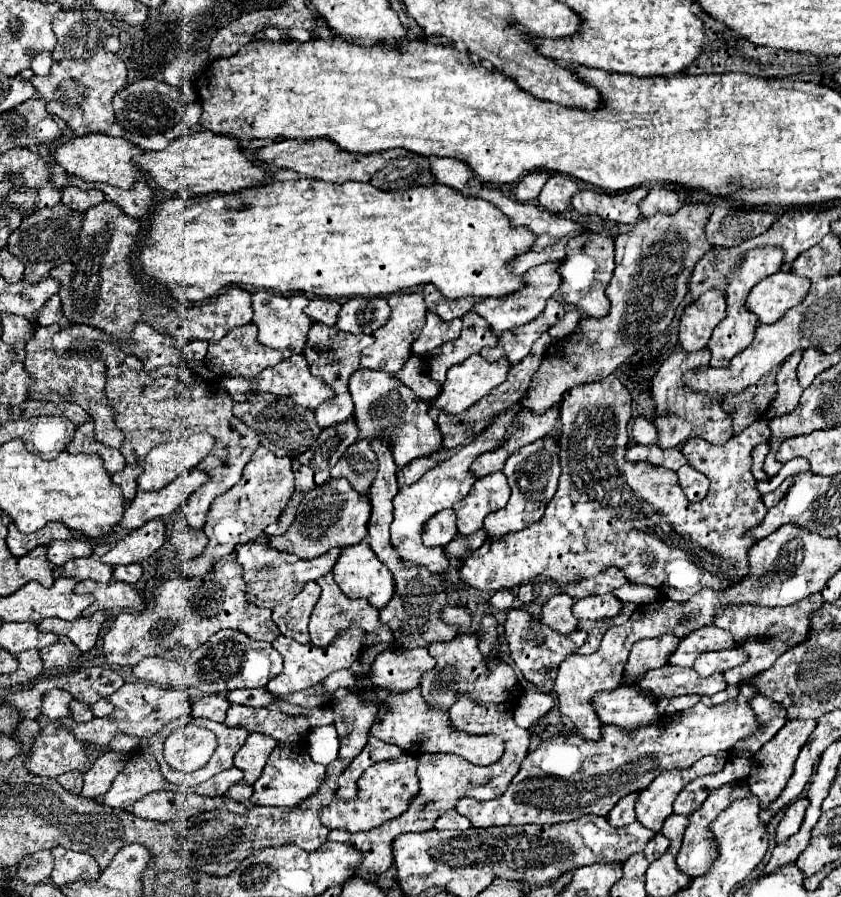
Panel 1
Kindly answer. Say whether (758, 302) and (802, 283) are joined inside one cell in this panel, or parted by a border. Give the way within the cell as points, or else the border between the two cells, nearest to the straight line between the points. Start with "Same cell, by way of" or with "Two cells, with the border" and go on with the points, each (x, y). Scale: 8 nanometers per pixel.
Same cell, by way of (782, 293)

